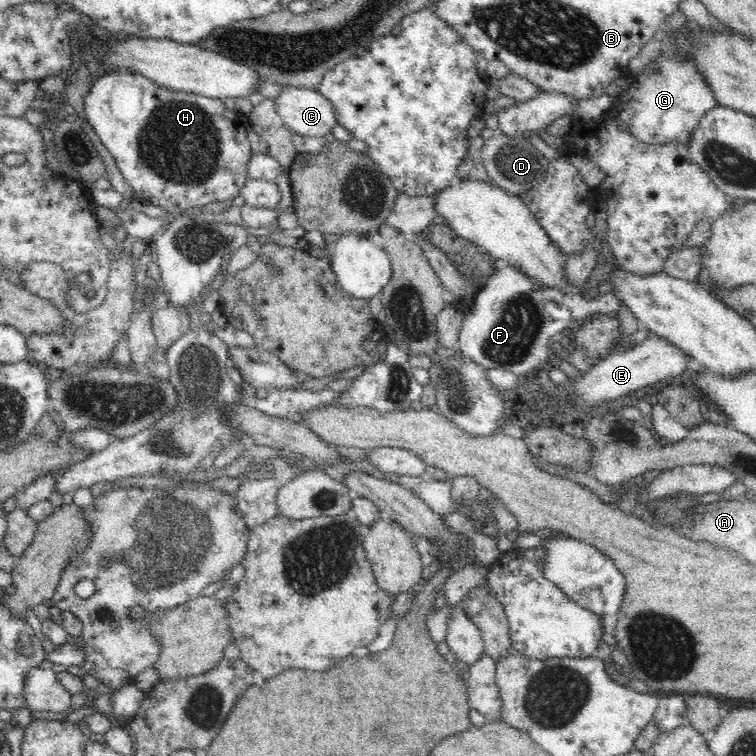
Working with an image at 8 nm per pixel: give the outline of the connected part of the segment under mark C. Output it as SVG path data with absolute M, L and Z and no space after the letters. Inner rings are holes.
M286 85L274 100L280 123L302 139L330 138L331 128L339 125L334 107L318 90Z

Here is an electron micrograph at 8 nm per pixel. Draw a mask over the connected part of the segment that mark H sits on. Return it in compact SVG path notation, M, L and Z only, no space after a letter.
M116 72L94 82L84 100L84 112L100 142L112 154L122 176L130 184L137 201L162 206L175 217L188 208L234 199L247 180L247 166L252 156L250 143L239 138L238 126L230 103L183 91L160 87L140 73Z

